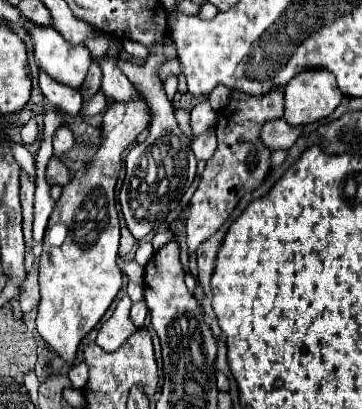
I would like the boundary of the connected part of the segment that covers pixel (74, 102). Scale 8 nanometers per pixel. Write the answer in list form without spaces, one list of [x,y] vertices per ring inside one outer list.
[[[41,71],[41,75],[39,75],[39,85],[41,85],[41,91],[43,91],[45,99],[53,107],[61,109],[65,115],[73,115],[75,117],[81,111],[81,103],[83,101],[81,101],[79,91],[57,83],[53,77],[45,75],[45,71]]]

